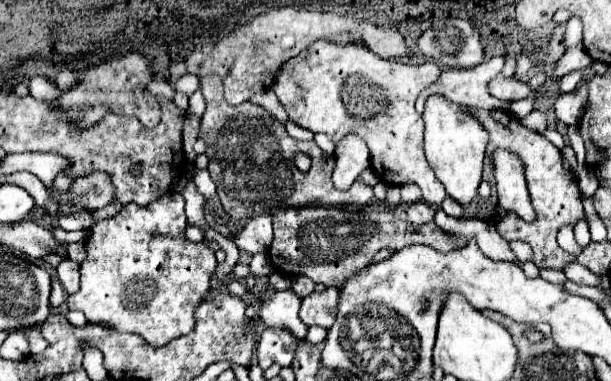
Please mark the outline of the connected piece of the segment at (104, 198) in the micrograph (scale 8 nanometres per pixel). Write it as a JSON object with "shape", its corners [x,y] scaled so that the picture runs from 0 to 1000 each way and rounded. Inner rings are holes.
{"shape":[[[152,451],[142,467],[126,467],[113,488],[110,504],[113,504],[116,530],[103,530],[97,541],[97,556],[90,572],[103,567],[103,562],[123,562],[123,556],[136,556],[136,551],[169,546],[172,535],[178,535],[185,525],[182,472],[175,457],[165,457],[165,451]]]}

